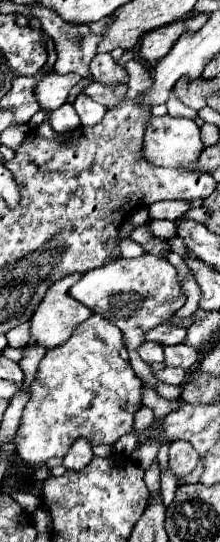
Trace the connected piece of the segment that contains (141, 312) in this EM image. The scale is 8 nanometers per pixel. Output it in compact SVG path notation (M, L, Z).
M143 255L137 259L117 259L111 261L99 269L87 271L71 289L69 295L83 305L87 305L93 313L105 315L109 321L113 321L127 343L129 351L129 363L135 371L135 375L155 389L159 383L153 377L153 371L143 359L137 355L137 347L145 341L145 333L159 323L167 321L173 313L177 313L185 303L185 291L181 285L179 271L165 259L157 259L151 255Z

